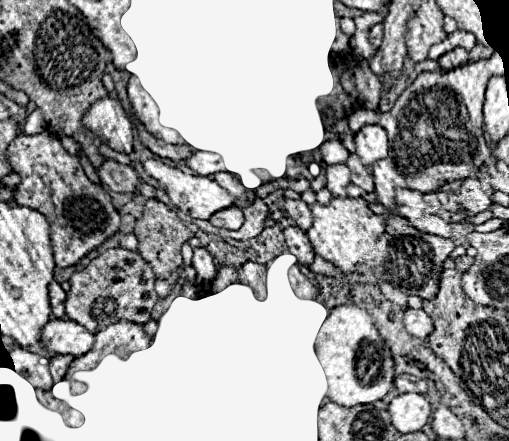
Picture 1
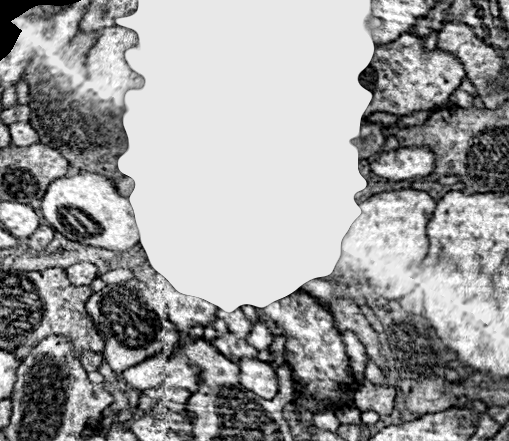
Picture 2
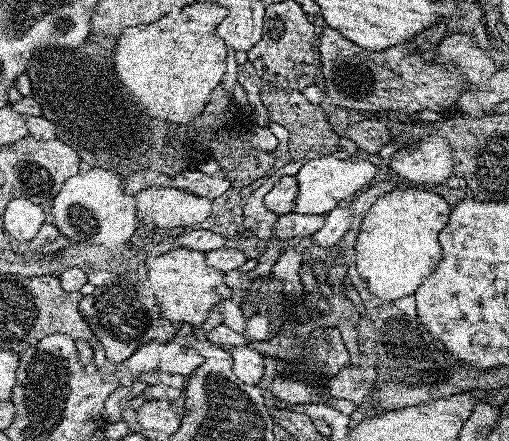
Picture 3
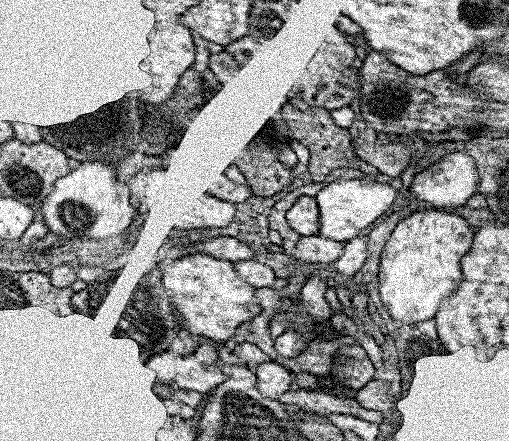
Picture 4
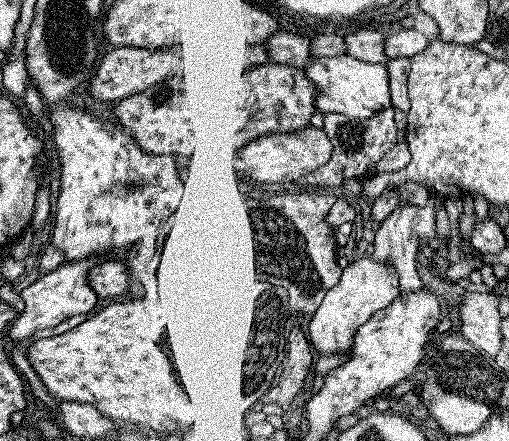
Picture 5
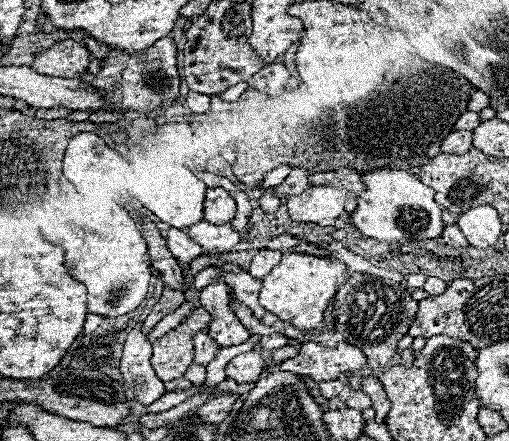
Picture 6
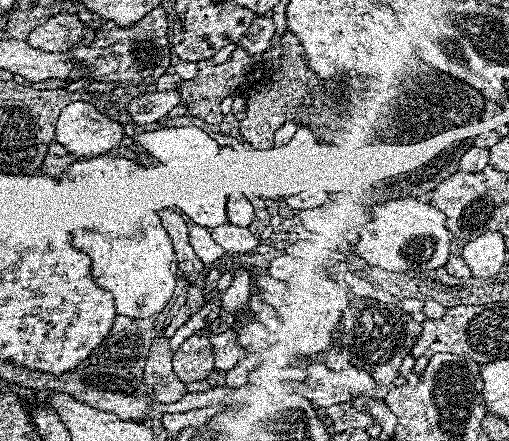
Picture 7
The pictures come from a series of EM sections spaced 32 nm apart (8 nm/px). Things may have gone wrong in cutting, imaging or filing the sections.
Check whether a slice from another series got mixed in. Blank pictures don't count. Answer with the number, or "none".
5

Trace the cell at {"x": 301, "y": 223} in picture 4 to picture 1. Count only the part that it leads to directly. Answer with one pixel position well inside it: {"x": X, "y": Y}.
{"x": 228, "y": 219}

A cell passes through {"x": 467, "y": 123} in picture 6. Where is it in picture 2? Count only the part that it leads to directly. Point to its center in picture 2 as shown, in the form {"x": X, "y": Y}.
{"x": 18, "y": 113}

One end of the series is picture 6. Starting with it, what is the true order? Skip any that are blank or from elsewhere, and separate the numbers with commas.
6, 7, 4, 3, 1, 2

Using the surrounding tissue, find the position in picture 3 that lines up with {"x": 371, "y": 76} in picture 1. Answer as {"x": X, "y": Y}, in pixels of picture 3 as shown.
{"x": 295, "y": 401}

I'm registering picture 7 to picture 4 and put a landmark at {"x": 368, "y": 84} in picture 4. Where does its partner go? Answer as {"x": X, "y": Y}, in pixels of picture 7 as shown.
{"x": 163, "y": 37}

